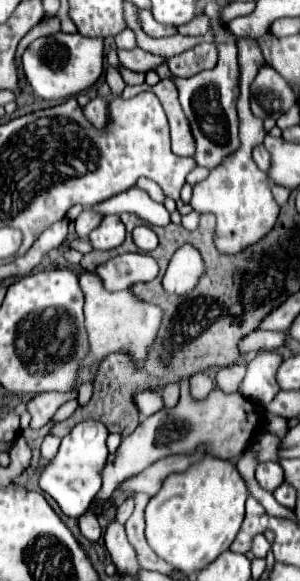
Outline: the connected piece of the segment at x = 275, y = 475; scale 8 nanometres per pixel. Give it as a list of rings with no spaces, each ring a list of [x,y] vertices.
[[[278,462],[258,464],[258,468],[256,468],[256,480],[258,480],[258,484],[260,484],[264,490],[274,492],[274,490],[284,482],[282,466],[280,466]]]

